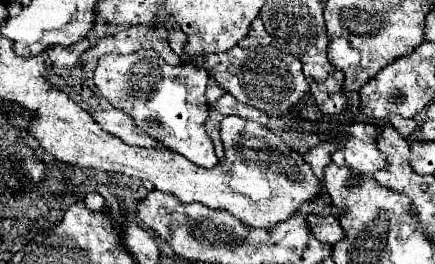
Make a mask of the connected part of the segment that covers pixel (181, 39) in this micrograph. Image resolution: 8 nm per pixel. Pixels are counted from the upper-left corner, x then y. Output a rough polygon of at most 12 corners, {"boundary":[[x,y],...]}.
{"boundary":[[179,27],[169,29],[169,45],[183,61],[183,53],[185,35]]}

